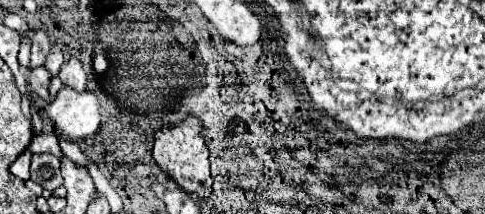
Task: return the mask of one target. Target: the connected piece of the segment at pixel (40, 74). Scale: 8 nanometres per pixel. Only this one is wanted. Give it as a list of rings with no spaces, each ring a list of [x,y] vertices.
[[[35,68],[35,70],[31,70],[31,74],[29,74],[29,86],[31,86],[31,90],[33,90],[39,98],[43,98],[45,102],[51,100],[49,92],[47,92],[49,80],[51,80],[51,74],[49,74],[45,68]]]

